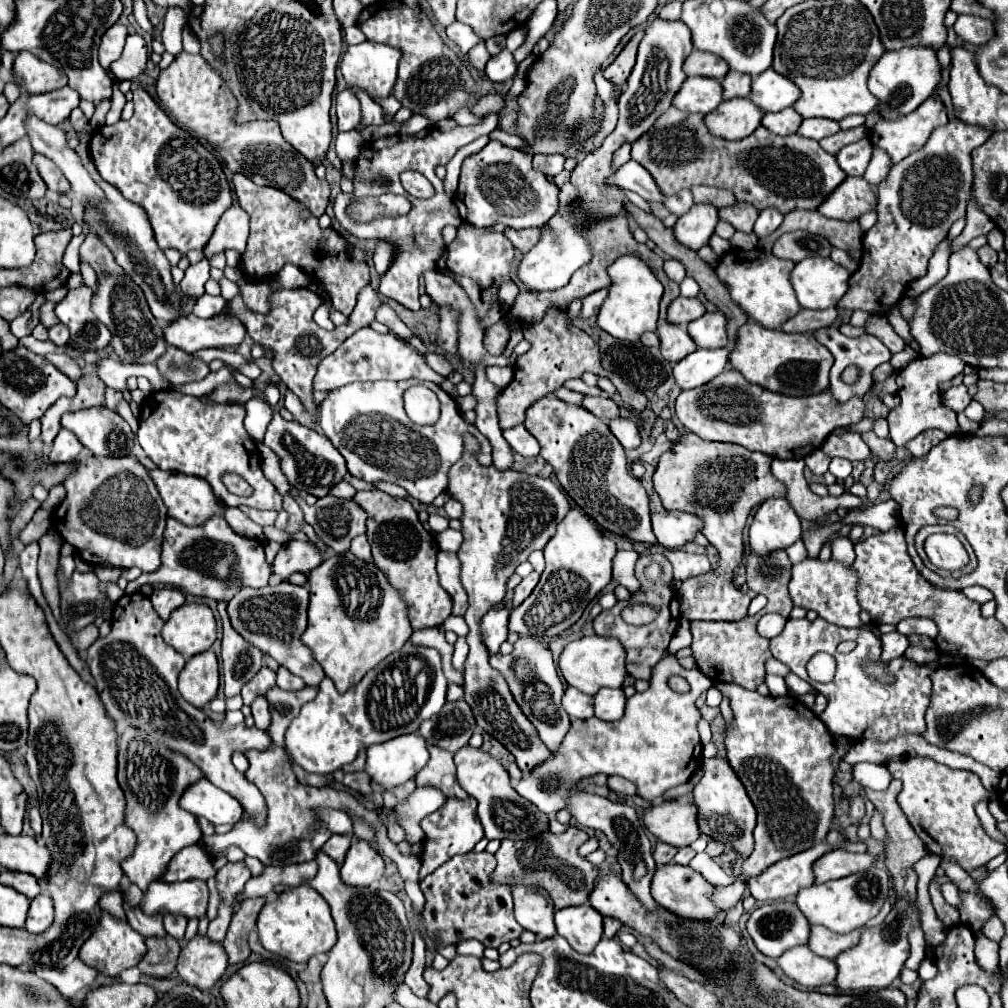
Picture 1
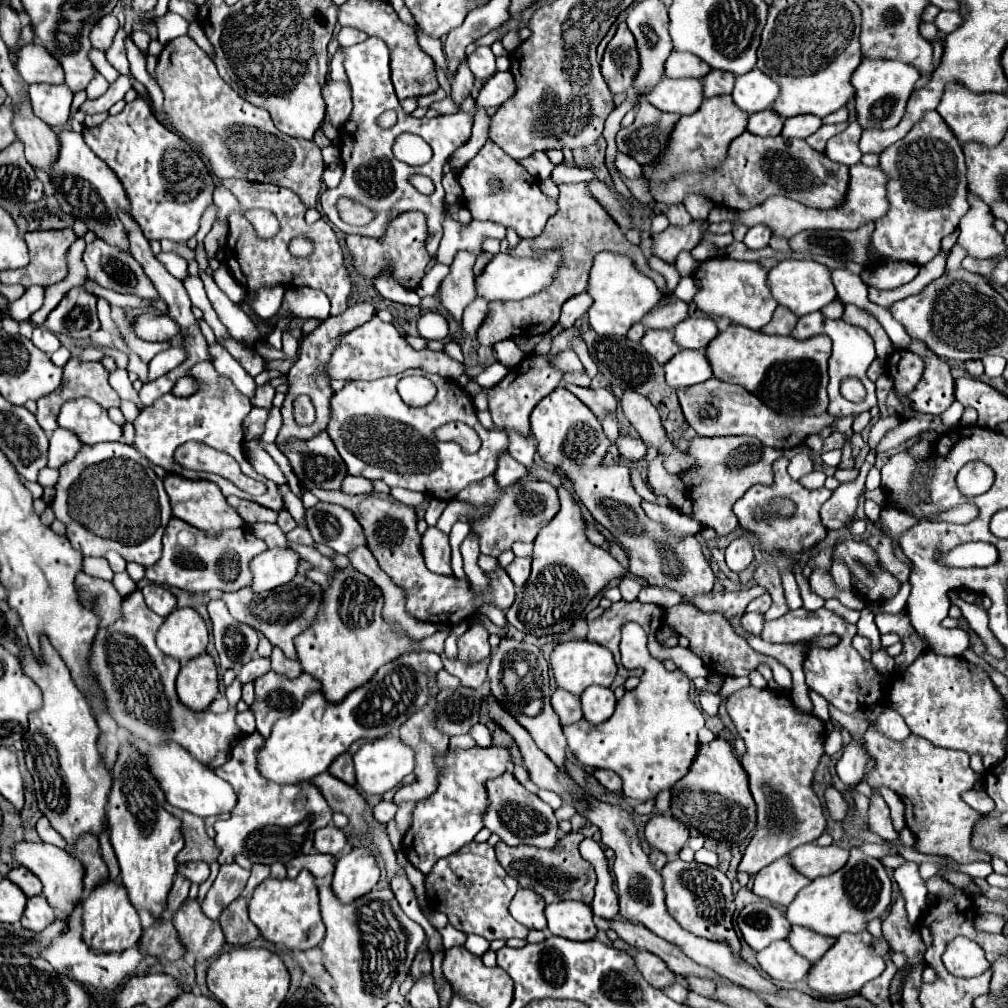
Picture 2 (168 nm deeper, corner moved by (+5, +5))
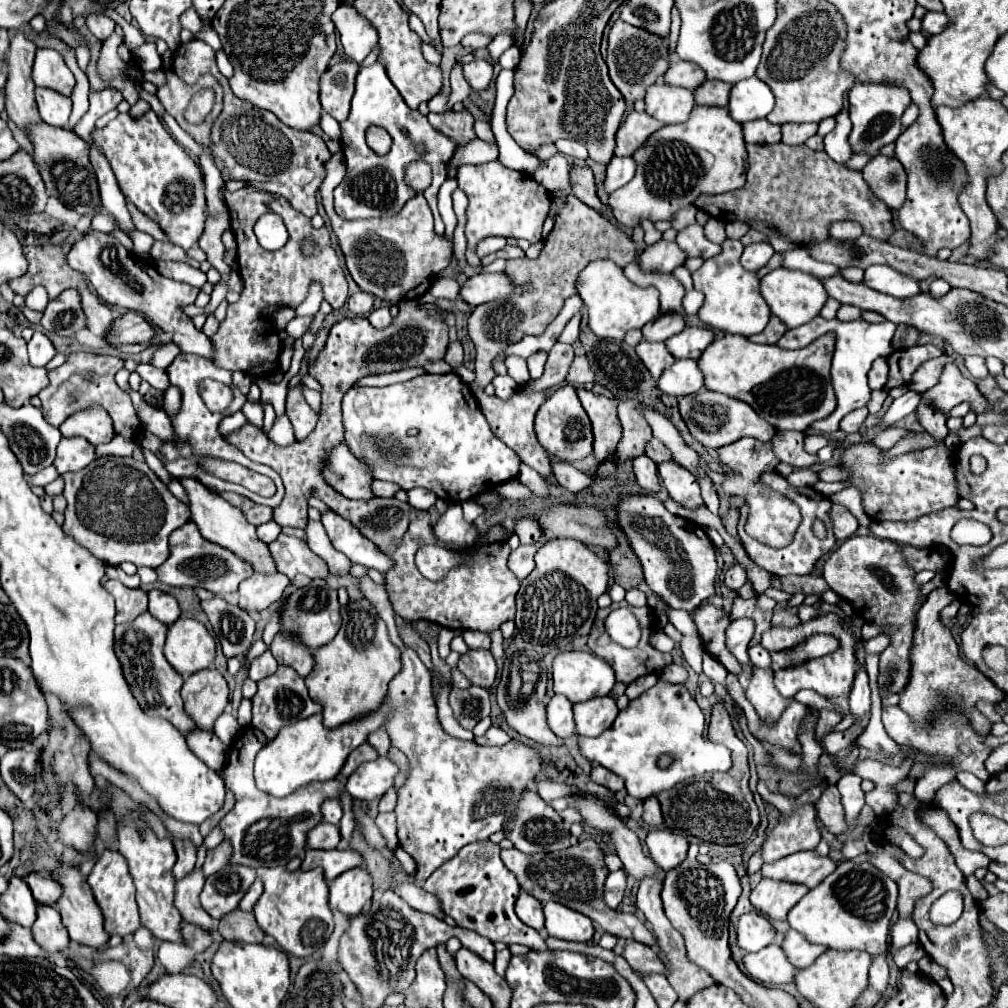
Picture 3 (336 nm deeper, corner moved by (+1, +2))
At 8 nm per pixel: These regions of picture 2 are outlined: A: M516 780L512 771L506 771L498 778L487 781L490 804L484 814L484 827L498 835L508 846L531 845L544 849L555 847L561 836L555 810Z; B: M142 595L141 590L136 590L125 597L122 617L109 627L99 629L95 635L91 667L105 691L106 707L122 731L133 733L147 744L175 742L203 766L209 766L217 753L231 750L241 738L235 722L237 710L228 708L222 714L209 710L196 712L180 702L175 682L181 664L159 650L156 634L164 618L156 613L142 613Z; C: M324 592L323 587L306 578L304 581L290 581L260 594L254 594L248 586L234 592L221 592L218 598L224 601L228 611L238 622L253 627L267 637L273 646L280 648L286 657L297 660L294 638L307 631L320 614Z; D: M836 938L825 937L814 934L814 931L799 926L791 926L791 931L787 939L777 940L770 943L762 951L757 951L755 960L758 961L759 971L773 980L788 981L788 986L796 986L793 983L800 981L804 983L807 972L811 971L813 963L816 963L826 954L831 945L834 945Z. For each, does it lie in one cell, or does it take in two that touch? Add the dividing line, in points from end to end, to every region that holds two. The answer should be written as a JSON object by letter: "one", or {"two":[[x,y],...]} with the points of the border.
{"A":"one","B":"one","C":"one","D":{"two":[[787,939],[790,946],[812,964]]}}

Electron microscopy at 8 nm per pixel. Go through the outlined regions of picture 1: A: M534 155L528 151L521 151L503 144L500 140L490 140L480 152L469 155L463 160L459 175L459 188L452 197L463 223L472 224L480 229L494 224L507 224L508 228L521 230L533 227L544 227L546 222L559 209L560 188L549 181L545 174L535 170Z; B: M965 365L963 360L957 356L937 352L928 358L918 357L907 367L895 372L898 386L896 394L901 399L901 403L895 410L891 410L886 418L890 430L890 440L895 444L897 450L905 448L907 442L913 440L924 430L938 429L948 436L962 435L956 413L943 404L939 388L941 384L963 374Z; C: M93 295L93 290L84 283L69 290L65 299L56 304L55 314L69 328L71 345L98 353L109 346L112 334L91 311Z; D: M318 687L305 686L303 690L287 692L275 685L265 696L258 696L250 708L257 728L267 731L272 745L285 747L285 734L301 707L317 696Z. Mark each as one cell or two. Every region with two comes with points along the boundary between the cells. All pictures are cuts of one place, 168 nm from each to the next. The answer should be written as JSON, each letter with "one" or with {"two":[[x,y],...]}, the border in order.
{"A":"one","B":"one","C":"one","D":{"two":[[264,696],[271,716],[270,723],[266,728],[267,730]]}}

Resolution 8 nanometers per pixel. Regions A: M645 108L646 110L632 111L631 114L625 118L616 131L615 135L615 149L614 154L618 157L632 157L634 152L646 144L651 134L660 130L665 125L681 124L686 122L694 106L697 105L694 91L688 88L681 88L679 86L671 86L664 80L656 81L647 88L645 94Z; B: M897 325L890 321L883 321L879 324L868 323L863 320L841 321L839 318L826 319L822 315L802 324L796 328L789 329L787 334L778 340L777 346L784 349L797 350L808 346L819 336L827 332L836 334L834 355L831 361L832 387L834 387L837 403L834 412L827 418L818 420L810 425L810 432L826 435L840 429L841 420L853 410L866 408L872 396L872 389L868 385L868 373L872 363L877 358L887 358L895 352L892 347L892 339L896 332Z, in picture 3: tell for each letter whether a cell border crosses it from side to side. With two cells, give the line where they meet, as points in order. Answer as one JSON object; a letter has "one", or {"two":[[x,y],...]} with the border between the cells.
{"A":{"two":[[645,111],[655,117],[664,125]]},"B":"one"}

